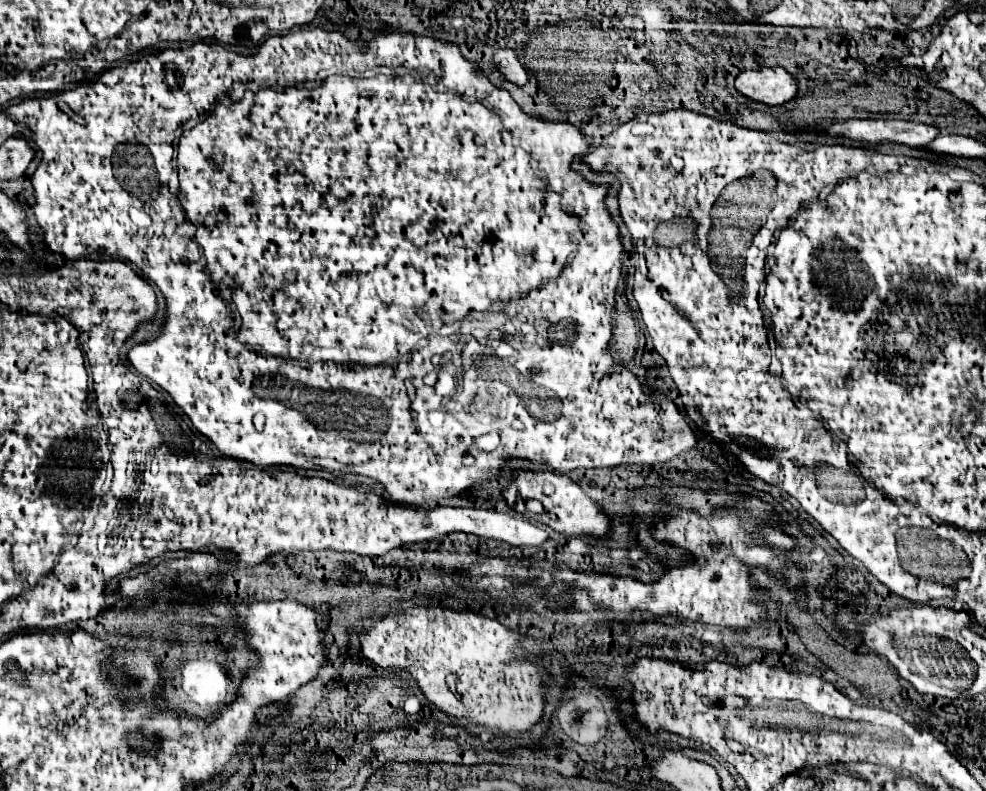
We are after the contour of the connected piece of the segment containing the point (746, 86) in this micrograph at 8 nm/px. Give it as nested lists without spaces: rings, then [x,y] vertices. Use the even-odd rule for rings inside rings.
[[[781,67],[743,71],[735,79],[735,89],[751,101],[765,105],[783,105],[797,93],[797,81]]]

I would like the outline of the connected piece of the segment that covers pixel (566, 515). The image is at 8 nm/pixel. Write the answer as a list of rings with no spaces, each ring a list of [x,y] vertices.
[[[517,469],[513,479],[501,487],[501,495],[507,501],[507,505],[517,511],[517,513],[529,513],[525,503],[529,499],[535,499],[543,505],[543,513],[535,515],[537,521],[549,525],[553,531],[565,535],[565,537],[577,537],[577,535],[589,535],[595,539],[601,539],[605,535],[609,535],[611,531],[611,517],[603,511],[601,503],[593,501],[591,497],[587,497],[581,487],[571,481],[567,475],[549,471],[549,469],[539,469],[539,471],[531,471],[531,469]]]

